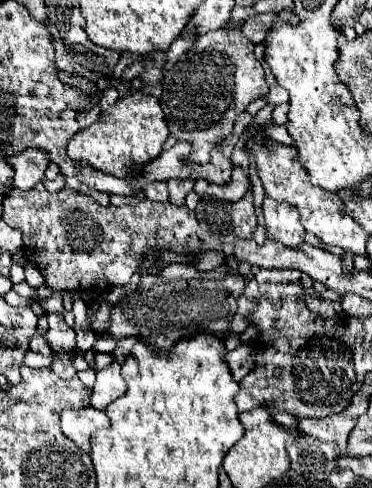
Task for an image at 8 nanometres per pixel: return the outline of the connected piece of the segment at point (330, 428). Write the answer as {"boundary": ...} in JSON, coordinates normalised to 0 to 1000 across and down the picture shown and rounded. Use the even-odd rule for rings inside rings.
{"boundary":[[[884,850],[868,859],[815,859],[798,855],[804,879],[847,900],[863,904],[890,904],[911,912],[917,928],[933,932],[933,912],[938,912],[938,871],[954,871],[954,859],[933,850]]]}

